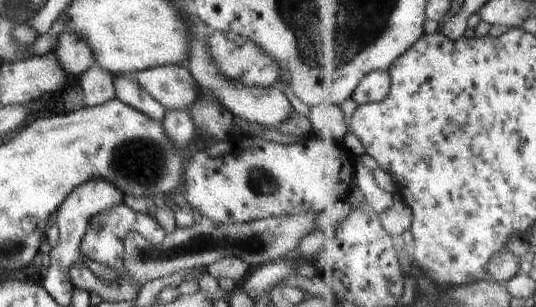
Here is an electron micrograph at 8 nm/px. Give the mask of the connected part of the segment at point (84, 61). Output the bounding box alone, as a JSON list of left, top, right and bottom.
[53,32,96,77]

